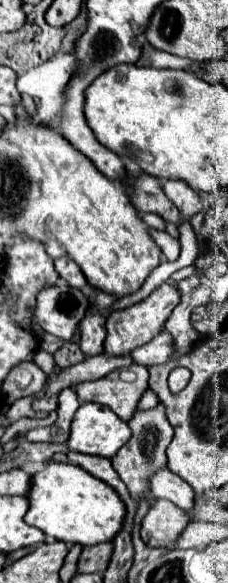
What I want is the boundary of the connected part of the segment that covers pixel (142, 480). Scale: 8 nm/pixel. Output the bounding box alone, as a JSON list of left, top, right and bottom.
[112,402,174,500]

